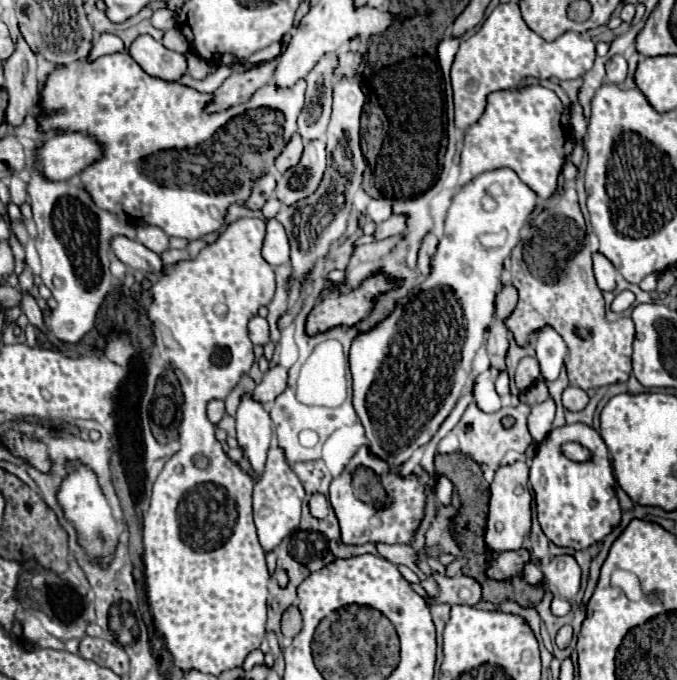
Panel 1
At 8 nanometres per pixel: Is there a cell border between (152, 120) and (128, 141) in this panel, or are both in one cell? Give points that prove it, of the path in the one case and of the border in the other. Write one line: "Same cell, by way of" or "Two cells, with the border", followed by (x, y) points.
Same cell, by way of (142, 122), (140, 139)

